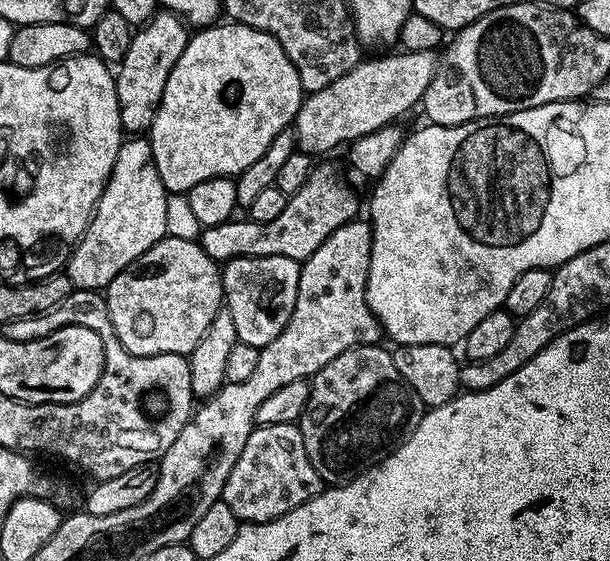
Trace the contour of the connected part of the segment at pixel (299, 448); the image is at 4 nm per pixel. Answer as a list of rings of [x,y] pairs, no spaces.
[[[262,424],[253,428],[250,438],[246,438],[246,446],[238,457],[238,462],[234,462],[234,470],[230,470],[230,478],[224,487],[222,499],[244,524],[265,524],[302,506],[307,500],[317,496],[320,491],[322,491],[322,481],[310,462],[310,454],[306,454],[306,442],[302,442],[299,427],[296,424],[278,426]]]

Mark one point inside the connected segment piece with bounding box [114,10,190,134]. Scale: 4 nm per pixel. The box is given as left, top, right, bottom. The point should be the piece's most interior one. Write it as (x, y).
(141, 75)

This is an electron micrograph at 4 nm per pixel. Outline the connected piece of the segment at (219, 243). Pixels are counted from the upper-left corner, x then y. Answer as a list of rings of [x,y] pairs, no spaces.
[[[317,163],[313,167],[310,178],[306,178],[306,182],[302,182],[302,190],[298,190],[294,195],[288,197],[286,210],[282,210],[282,214],[278,214],[278,218],[274,218],[274,222],[259,224],[249,219],[246,222],[227,220],[213,228],[204,228],[198,242],[202,246],[202,250],[217,262],[227,262],[243,256],[281,256],[303,262],[310,258],[310,254],[314,254],[314,250],[318,250],[318,246],[322,246],[322,242],[326,242],[326,238],[330,238],[330,234],[334,234],[334,230],[338,230],[338,226],[346,226],[346,222],[357,219],[359,212],[356,211],[359,208],[362,208],[362,200],[360,204],[355,190],[340,177],[339,170],[332,164]]]

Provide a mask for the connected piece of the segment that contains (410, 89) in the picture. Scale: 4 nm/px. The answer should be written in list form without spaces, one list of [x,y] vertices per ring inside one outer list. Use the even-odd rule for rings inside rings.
[[[393,51],[391,54],[376,54],[373,60],[361,59],[354,70],[342,74],[326,86],[326,90],[307,93],[294,121],[294,144],[299,151],[307,152],[309,156],[319,157],[319,152],[332,152],[336,147],[347,146],[352,141],[366,134],[374,134],[374,130],[382,130],[388,124],[396,124],[399,116],[404,116],[412,107],[419,105],[426,94],[426,86],[436,73],[438,56],[436,52],[405,52]]]

